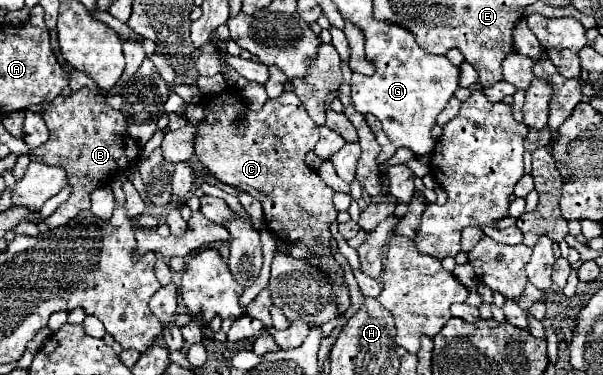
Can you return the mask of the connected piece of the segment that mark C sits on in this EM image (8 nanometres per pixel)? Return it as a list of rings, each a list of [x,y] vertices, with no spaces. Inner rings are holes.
[[[227,87],[223,93],[203,101],[201,105],[215,109],[217,123],[199,125],[195,139],[195,155],[199,161],[221,183],[241,189],[261,201],[267,227],[279,239],[301,241],[307,247],[307,261],[331,277],[331,283],[335,285],[335,305],[339,309],[337,315],[343,315],[351,307],[351,295],[345,285],[343,267],[335,261],[331,249],[329,225],[337,217],[333,207],[335,191],[327,187],[305,163],[305,155],[315,147],[319,131],[303,109],[299,97],[295,97],[291,91],[283,91],[283,95],[279,95],[275,101],[269,99],[261,111],[249,111],[237,87]],[[237,121],[245,121],[243,135],[237,135]]]

